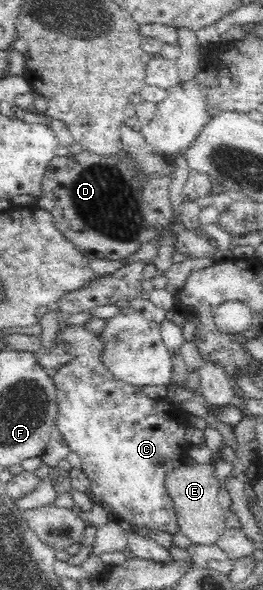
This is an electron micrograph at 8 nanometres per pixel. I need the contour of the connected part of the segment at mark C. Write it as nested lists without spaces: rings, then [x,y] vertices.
[[[60,325],[60,331],[58,331],[58,347],[57,350],[67,351],[73,358],[53,369],[50,376],[53,379],[56,395],[57,395],[57,416],[55,421],[55,427],[62,434],[65,444],[70,448],[70,452],[78,454],[80,460],[82,460],[81,470],[88,476],[91,483],[92,495],[94,495],[97,503],[102,503],[108,510],[116,511],[121,521],[129,528],[136,532],[142,533],[142,535],[150,536],[150,531],[147,529],[156,529],[156,531],[167,531],[170,534],[179,532],[179,525],[177,524],[177,513],[173,506],[172,498],[168,495],[165,488],[165,477],[167,472],[175,470],[177,467],[182,466],[187,459],[187,452],[190,444],[186,442],[184,433],[186,433],[186,427],[188,427],[188,421],[186,421],[186,415],[182,415],[180,407],[172,404],[165,399],[153,399],[147,397],[140,386],[134,386],[124,381],[120,381],[112,375],[110,368],[104,365],[102,362],[102,349],[104,349],[104,342],[100,338],[100,333],[92,332],[85,327],[78,325]]]

